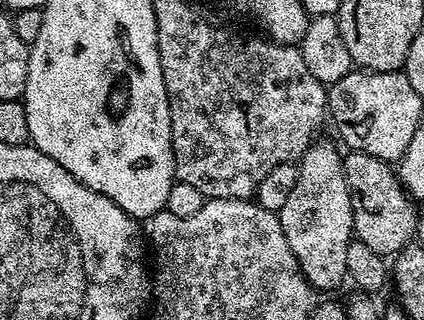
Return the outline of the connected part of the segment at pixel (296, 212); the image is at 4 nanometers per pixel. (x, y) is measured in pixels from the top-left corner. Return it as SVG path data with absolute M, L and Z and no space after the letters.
M311 143L307 153L297 161L297 186L293 186L285 206L281 206L277 213L289 250L293 250L299 268L316 290L335 288L344 283L347 274L345 258L349 255L355 231L351 191L343 169L344 153L331 144L319 143Z

